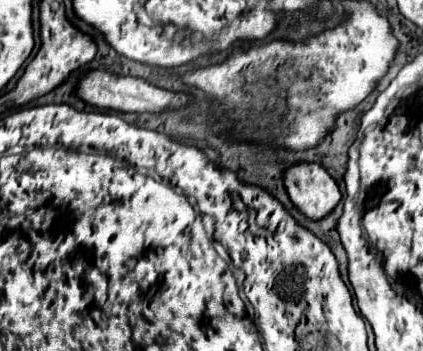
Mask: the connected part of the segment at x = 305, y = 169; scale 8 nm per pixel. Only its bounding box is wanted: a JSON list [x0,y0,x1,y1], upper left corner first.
[283,162,341,220]

